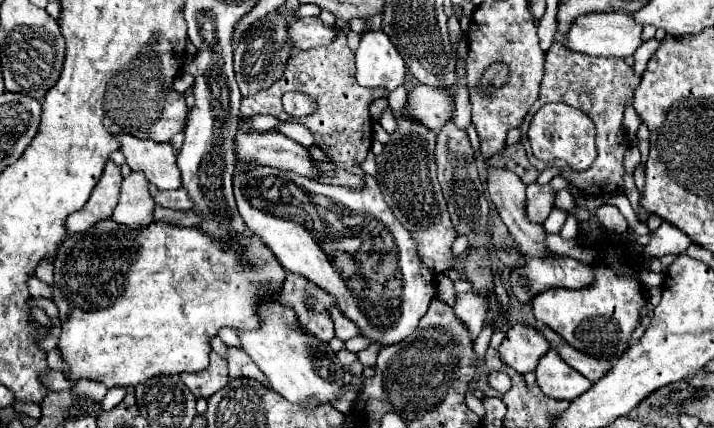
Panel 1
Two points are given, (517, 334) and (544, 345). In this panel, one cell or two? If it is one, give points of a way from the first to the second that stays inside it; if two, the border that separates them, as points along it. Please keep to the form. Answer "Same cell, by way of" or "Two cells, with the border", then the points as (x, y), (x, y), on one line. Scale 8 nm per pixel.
Same cell, by way of (531, 350)

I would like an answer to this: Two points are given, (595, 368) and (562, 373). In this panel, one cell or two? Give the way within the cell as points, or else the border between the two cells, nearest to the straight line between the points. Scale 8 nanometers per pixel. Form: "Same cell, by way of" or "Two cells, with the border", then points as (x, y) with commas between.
Two cells, with the border (552, 348), (559, 352), (559, 355), (561, 355), (563, 361), (567, 362), (567, 365), (579, 371), (581, 375), (590, 379), (594, 384)

